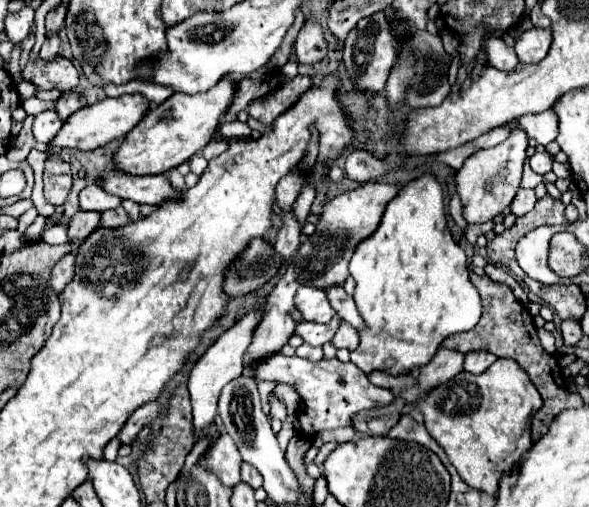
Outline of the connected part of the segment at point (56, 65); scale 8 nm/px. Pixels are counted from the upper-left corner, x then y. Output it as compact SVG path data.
M57 56L49 64L41 60L37 60L35 64L27 62L23 70L23 78L37 84L39 90L51 90L51 88L59 88L61 92L75 90L75 86L79 84L79 76L81 74L77 66L73 64L73 60L67 60L61 56Z

